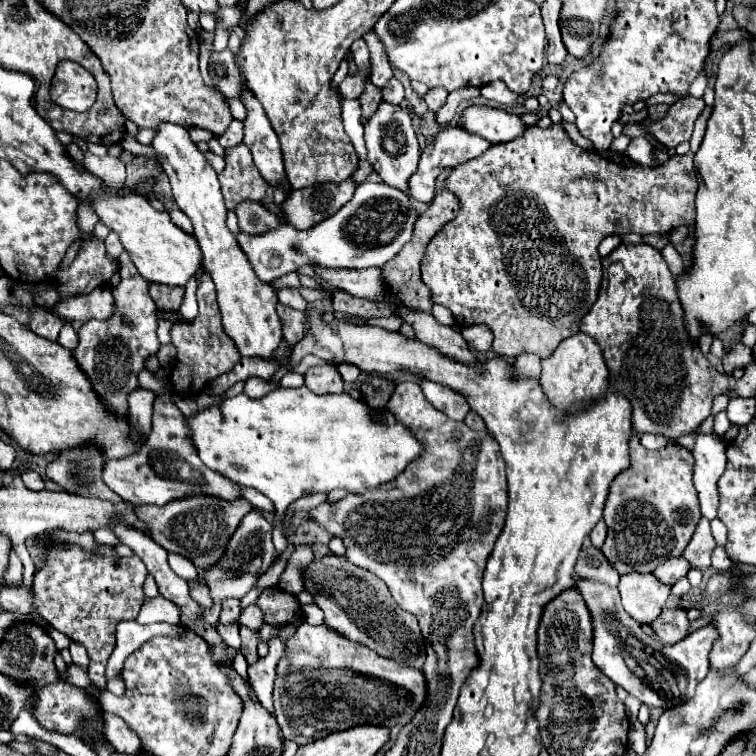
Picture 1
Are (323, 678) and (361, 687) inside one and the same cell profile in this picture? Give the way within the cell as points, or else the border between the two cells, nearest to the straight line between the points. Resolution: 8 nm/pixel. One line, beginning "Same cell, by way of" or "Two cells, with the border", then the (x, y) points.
Same cell, by way of (335, 682)

